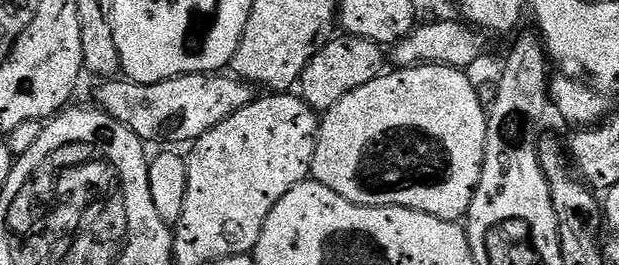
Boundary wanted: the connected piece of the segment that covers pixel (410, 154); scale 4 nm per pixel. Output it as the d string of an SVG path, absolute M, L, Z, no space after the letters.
M415 65L413 69L385 72L338 99L323 114L312 156L311 180L330 187L330 191L355 205L393 205L422 211L443 221L463 222L469 216L470 203L482 175L488 126L485 102L480 102L468 75L452 66Z

